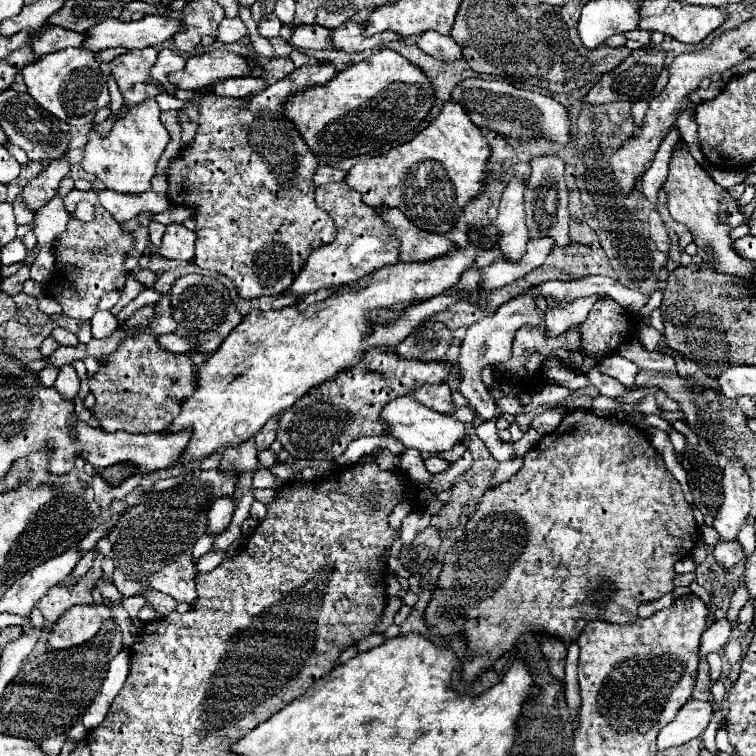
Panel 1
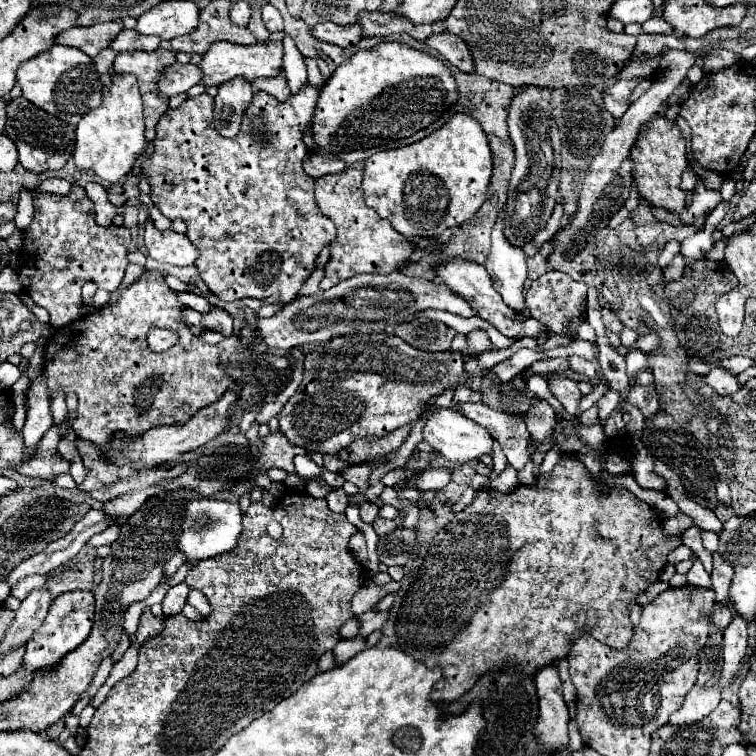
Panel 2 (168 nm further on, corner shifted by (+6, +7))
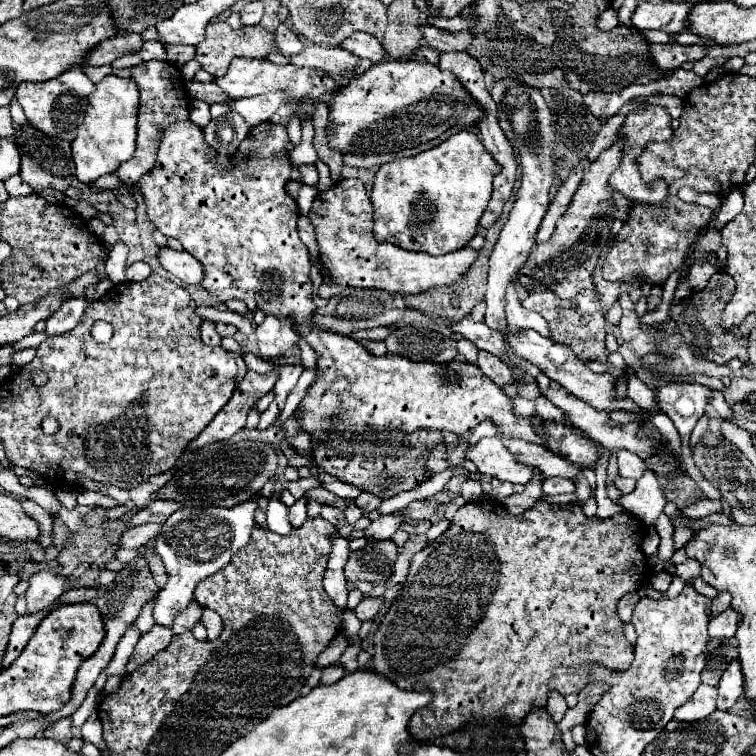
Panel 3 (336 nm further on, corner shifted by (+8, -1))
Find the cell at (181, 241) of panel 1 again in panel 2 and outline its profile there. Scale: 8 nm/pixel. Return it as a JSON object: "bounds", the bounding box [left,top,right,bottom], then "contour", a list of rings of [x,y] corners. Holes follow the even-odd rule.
{"bounds":[144,219,198,267],"contour":[[[150,219],[144,229],[144,241],[148,255],[160,263],[184,267],[184,265],[192,265],[198,257],[198,249],[190,243],[186,235],[174,233],[172,229],[158,231]]]}

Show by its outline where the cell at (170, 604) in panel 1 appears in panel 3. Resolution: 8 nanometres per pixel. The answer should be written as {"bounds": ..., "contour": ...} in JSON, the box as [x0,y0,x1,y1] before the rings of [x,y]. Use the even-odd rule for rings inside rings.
{"bounds":[172,601,202,635],"contour":[[[190,601],[188,607],[182,613],[178,613],[178,617],[174,619],[174,625],[172,625],[174,635],[190,631],[200,621],[200,617],[202,617],[202,605],[196,601]]]}

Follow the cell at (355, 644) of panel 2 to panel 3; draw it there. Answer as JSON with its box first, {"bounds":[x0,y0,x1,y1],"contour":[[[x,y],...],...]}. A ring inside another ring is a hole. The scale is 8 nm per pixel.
{"bounds":[320,663,346,685],"contour":[[[340,663],[328,665],[328,667],[322,669],[322,679],[320,679],[320,683],[322,683],[322,685],[332,685],[332,683],[340,681],[344,675],[346,675],[346,669],[344,669]]]}

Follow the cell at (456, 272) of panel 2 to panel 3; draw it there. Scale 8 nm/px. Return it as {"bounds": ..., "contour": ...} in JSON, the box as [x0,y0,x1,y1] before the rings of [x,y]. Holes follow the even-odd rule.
{"bounds":[504,329,648,421],"contour":[[[522,329],[518,333],[512,333],[512,331],[506,331],[506,337],[504,337],[506,345],[524,361],[540,367],[544,371],[544,375],[548,375],[550,379],[558,381],[566,391],[570,391],[574,397],[580,397],[582,401],[586,401],[588,405],[592,405],[594,409],[600,409],[600,411],[614,411],[614,409],[626,409],[626,411],[636,411],[642,415],[644,421],[648,421],[648,415],[632,401],[632,399],[622,399],[622,401],[616,401],[614,399],[614,379],[604,373],[604,375],[596,375],[592,373],[566,345],[560,345],[556,341],[552,341],[550,337],[542,337],[538,331],[534,329]]]}

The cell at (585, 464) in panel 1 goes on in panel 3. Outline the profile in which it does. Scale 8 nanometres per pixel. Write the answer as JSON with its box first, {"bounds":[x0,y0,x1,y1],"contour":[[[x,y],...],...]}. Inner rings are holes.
{"bounds":[372,499,654,741],"contour":[[[482,499],[482,501],[466,503],[462,509],[456,511],[450,529],[414,555],[410,573],[400,589],[400,597],[394,599],[392,607],[388,609],[388,613],[384,615],[380,627],[378,627],[378,633],[374,635],[376,651],[374,651],[372,669],[378,673],[384,673],[396,685],[402,685],[402,689],[414,689],[414,669],[418,669],[416,691],[426,691],[426,689],[432,691],[432,695],[434,695],[432,703],[434,703],[434,707],[440,709],[440,711],[432,711],[432,713],[436,713],[436,717],[442,717],[442,723],[430,725],[430,727],[424,727],[424,725],[412,727],[410,733],[416,739],[430,741],[438,735],[446,735],[450,731],[460,729],[470,719],[506,717],[512,723],[518,723],[526,717],[528,711],[532,711],[532,707],[546,705],[546,697],[548,697],[550,689],[556,689],[562,695],[580,693],[584,689],[584,685],[588,683],[588,671],[584,671],[584,665],[580,665],[580,661],[576,661],[576,665],[574,665],[574,657],[578,657],[582,661],[598,661],[616,671],[624,671],[630,667],[630,663],[634,659],[634,647],[626,641],[626,635],[622,633],[622,621],[616,613],[616,603],[628,591],[636,591],[638,587],[648,583],[652,579],[654,571],[648,565],[648,559],[642,551],[642,539],[638,543],[632,543],[630,541],[632,535],[610,535],[608,537],[608,533],[604,533],[602,529],[584,529],[584,521],[576,521],[576,515],[580,515],[580,509],[576,511],[572,507],[574,505],[556,507],[556,505],[550,505],[540,499],[534,503],[534,507],[530,511],[526,511],[522,515],[512,515],[506,511],[504,505],[500,505],[496,501]]]}

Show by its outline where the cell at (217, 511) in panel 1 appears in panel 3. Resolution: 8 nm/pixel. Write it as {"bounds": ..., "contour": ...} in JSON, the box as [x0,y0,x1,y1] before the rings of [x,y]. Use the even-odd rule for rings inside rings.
{"bounds":[154,501,256,625],"contour":[[[244,501],[232,509],[226,507],[202,507],[202,509],[178,509],[174,511],[166,523],[162,525],[156,537],[156,551],[168,571],[168,583],[158,593],[154,605],[154,621],[160,625],[172,625],[176,613],[194,599],[192,591],[198,581],[210,577],[212,573],[220,571],[230,559],[248,545],[252,525],[254,525],[254,511],[256,501]]]}

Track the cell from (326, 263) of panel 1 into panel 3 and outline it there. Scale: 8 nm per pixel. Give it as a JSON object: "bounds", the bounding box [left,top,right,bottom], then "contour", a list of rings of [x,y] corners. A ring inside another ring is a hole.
{"bounds":[308,179,476,299],"contour":[[[342,179],[330,189],[318,193],[308,219],[316,229],[320,245],[320,271],[324,281],[318,295],[324,299],[334,297],[346,287],[386,289],[390,293],[422,293],[432,287],[452,285],[452,281],[458,281],[458,277],[468,271],[468,265],[476,259],[476,251],[470,247],[434,257],[428,253],[398,249],[398,245],[388,241],[378,241],[372,233],[374,223],[368,191],[360,179]]]}

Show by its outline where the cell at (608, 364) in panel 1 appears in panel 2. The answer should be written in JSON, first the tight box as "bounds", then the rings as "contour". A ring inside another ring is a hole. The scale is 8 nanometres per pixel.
{"bounds":[597,389,620,427],"contour":[[[610,389],[602,398],[597,402],[598,408],[598,424],[604,427],[606,420],[610,413],[617,408],[620,403],[620,394],[613,389]]]}

